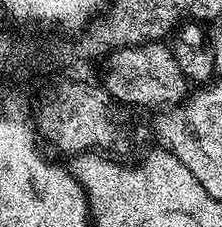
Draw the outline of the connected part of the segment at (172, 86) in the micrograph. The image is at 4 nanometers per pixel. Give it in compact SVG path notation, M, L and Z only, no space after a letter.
M164 41L142 42L140 46L124 46L122 50L110 50L104 59L105 82L103 89L114 103L126 102L129 106L142 106L145 110L161 112L166 108L181 105L187 97L187 79L179 68L172 49Z

